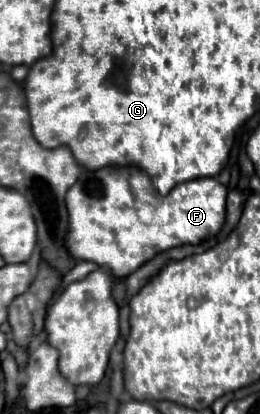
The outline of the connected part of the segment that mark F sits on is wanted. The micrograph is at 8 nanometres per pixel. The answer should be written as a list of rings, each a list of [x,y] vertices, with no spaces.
[[[106,166],[106,168],[100,168],[100,170],[86,170],[86,172],[80,174],[76,184],[66,194],[66,208],[68,208],[68,238],[64,238],[64,242],[68,242],[68,254],[72,254],[72,258],[76,258],[76,260],[90,260],[90,262],[96,262],[98,266],[104,266],[116,278],[126,278],[140,264],[154,258],[158,252],[164,252],[164,250],[170,250],[170,248],[176,248],[176,246],[182,246],[182,244],[198,244],[198,242],[202,242],[210,236],[216,236],[222,230],[224,216],[226,216],[226,188],[216,178],[196,178],[196,180],[190,180],[188,184],[178,184],[170,192],[170,196],[160,196],[154,190],[148,174],[144,174],[144,170],[140,170],[136,166]]]

